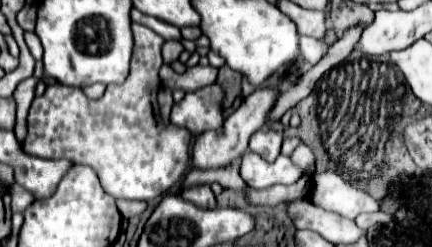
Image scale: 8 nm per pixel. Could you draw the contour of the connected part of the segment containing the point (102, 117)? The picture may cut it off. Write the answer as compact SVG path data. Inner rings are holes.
M133 23L133 37L135 37L135 47L133 47L129 77L121 85L109 85L101 99L93 101L81 89L59 85L59 83L49 85L45 89L45 95L33 99L29 117L27 117L27 137L23 141L23 149L29 155L41 157L41 159L65 157L73 163L89 165L97 173L103 189L115 199L147 201L167 193L173 185L181 181L189 161L187 151L189 151L191 135L189 131L179 129L173 123L163 125L161 117L155 115L155 109L153 109L153 105L157 105L157 89L161 85L159 69L163 65L163 59L161 59L163 37L139 23Z

